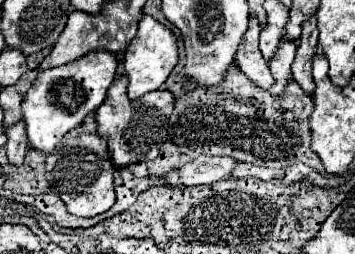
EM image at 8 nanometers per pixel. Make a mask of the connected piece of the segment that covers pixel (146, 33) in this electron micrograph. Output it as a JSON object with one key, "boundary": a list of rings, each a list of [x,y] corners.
{"boundary":[[[141,16],[139,20],[139,32],[131,40],[123,64],[129,76],[129,100],[137,100],[147,92],[159,90],[163,82],[169,78],[171,70],[177,66],[179,54],[177,54],[177,38],[175,34],[165,28],[161,22],[157,22],[153,16]]]}

